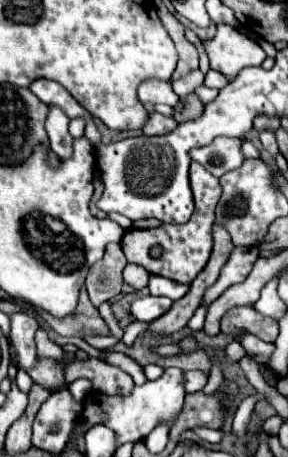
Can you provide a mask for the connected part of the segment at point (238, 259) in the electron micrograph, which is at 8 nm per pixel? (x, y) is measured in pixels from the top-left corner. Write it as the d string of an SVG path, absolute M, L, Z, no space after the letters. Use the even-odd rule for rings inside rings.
M253 246L249 251L248 253L244 253L238 247L234 247L230 254L230 259L228 259L226 265L222 268L220 279L206 291L202 303L212 303L222 294L222 291L226 287L230 287L246 279L257 257L259 257L257 247Z

